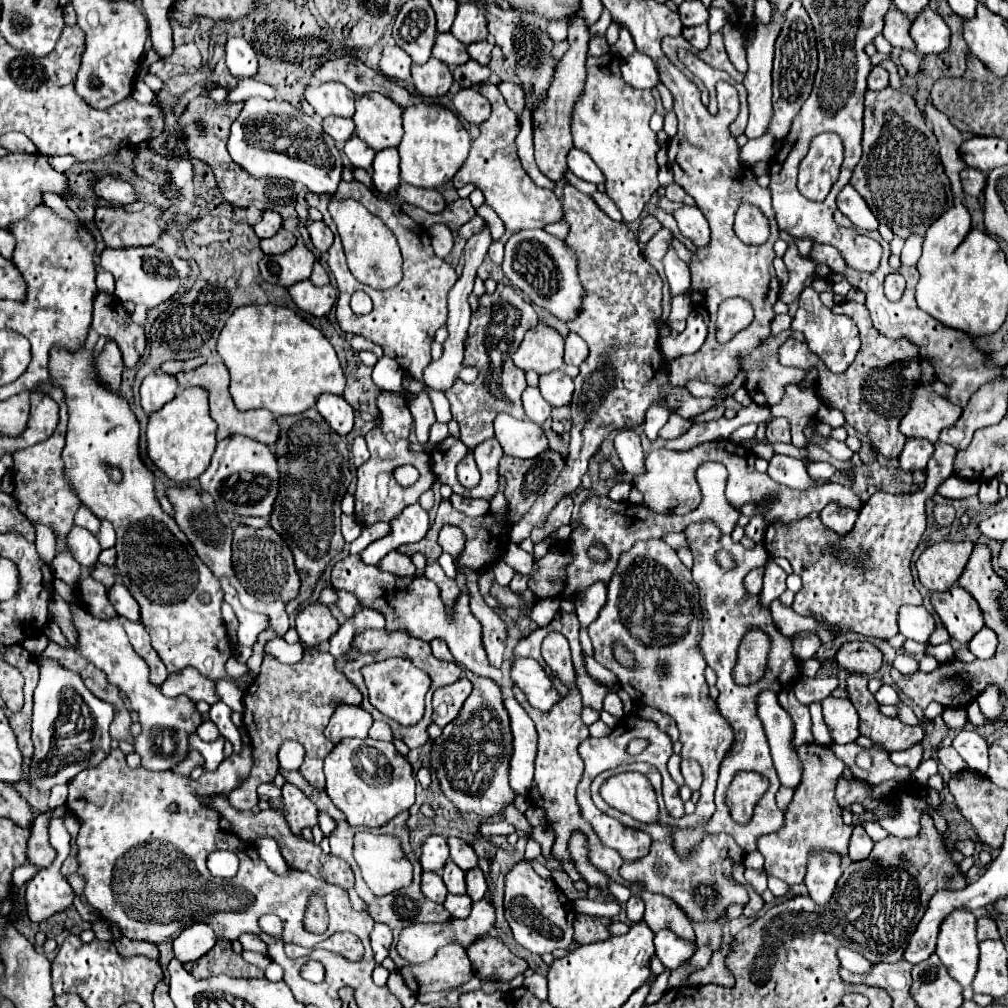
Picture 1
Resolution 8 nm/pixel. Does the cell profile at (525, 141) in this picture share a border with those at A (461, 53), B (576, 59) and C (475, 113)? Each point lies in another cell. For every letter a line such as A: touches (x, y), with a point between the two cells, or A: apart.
A: apart
B: touches (533, 153)
C: apart

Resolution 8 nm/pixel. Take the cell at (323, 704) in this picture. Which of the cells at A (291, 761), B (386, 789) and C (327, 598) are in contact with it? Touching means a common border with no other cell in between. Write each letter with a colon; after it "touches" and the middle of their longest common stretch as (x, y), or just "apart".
A: touches (288, 740)
B: touches (323, 768)
C: apart

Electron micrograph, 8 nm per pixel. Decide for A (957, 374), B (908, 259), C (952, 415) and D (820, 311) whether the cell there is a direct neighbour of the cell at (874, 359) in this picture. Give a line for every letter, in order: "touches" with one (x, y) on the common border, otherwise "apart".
A: touches (889, 337)
B: apart
C: touches (906, 411)
D: touches (856, 352)

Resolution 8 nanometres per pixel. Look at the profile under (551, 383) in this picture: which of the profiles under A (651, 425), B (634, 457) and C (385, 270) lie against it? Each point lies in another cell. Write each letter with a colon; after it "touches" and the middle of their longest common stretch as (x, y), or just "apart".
A: apart
B: apart
C: apart

